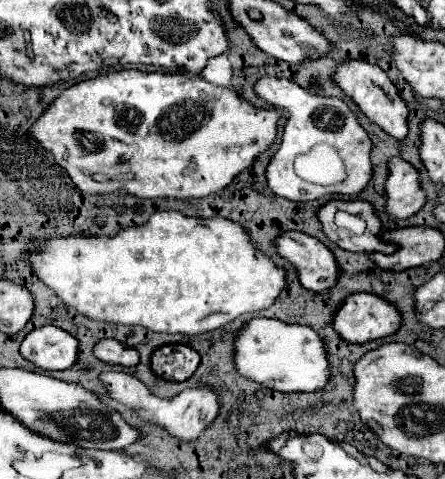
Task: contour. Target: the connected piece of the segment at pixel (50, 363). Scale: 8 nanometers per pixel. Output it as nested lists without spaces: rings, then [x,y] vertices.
[[[56,326],[34,328],[20,344],[20,354],[42,370],[66,370],[76,362],[78,342]]]

